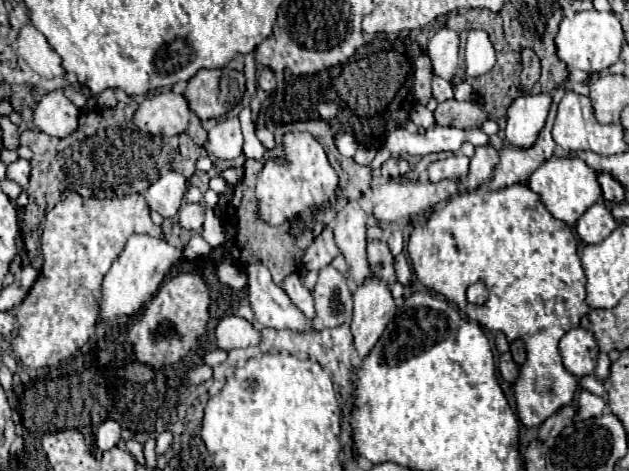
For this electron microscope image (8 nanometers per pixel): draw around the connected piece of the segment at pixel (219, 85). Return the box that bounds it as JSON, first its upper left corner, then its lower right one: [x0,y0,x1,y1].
[183,69,231,119]

